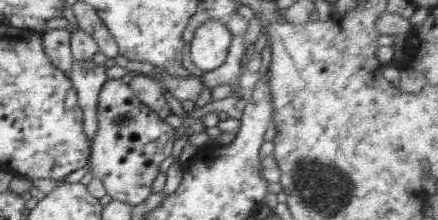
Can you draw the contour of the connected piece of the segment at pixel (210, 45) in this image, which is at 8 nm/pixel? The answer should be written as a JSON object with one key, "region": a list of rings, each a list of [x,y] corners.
{"region":[[[209,20],[201,24],[190,41],[189,56],[200,70],[218,68],[229,53],[233,34],[226,24],[219,20]]]}

